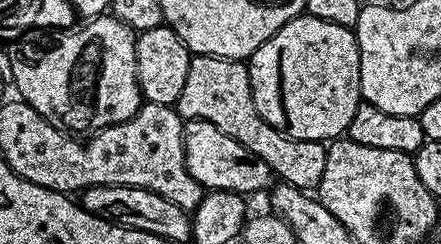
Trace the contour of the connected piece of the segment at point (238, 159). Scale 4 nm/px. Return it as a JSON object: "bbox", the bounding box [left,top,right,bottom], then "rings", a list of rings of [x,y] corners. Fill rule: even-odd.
{"bbox":[183,119,273,197],"rings":[[[188,119],[183,124],[185,165],[204,189],[212,191],[229,190],[244,197],[251,197],[254,191],[266,192],[272,186],[273,176],[269,165],[261,161],[241,141],[233,141],[229,133],[221,133],[217,125],[204,119]]]}

